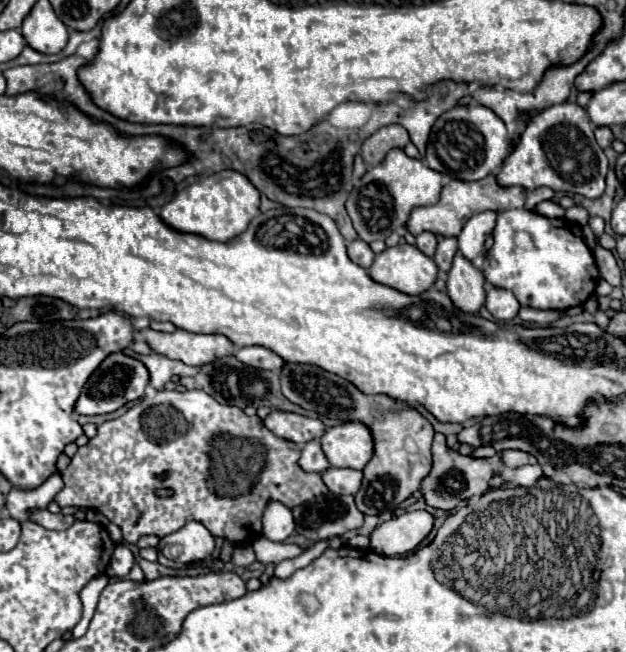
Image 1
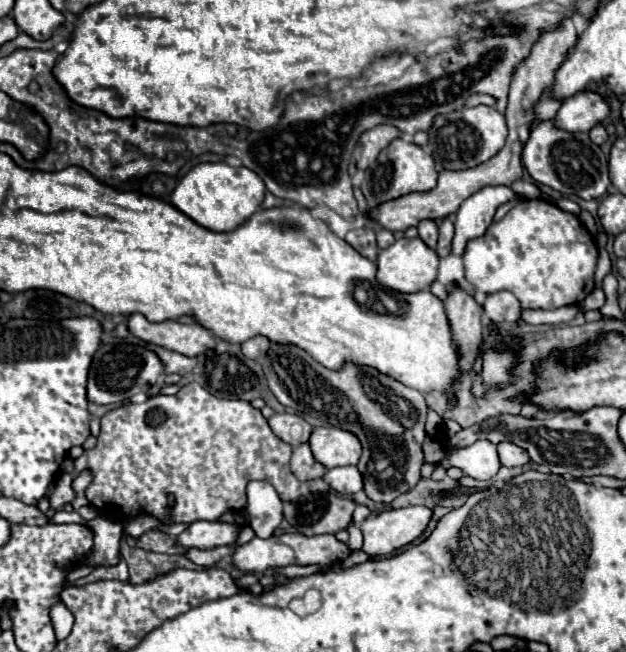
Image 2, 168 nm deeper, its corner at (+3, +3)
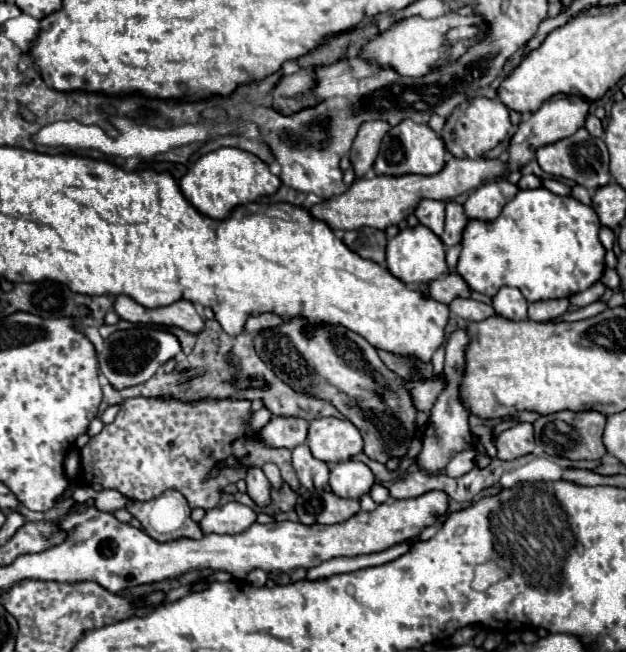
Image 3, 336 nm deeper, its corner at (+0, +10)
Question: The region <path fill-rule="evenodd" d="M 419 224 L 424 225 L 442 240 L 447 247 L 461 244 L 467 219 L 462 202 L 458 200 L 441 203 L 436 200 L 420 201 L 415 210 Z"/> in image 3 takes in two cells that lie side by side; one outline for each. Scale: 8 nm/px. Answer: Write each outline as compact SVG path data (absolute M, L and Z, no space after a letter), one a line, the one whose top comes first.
M436 200L420 201L415 215L419 224L431 229L436 236L442 236L445 227L445 203Z
M448 200L445 203L445 227L442 236L439 236L445 248L461 244L462 234L468 221L462 202Z

